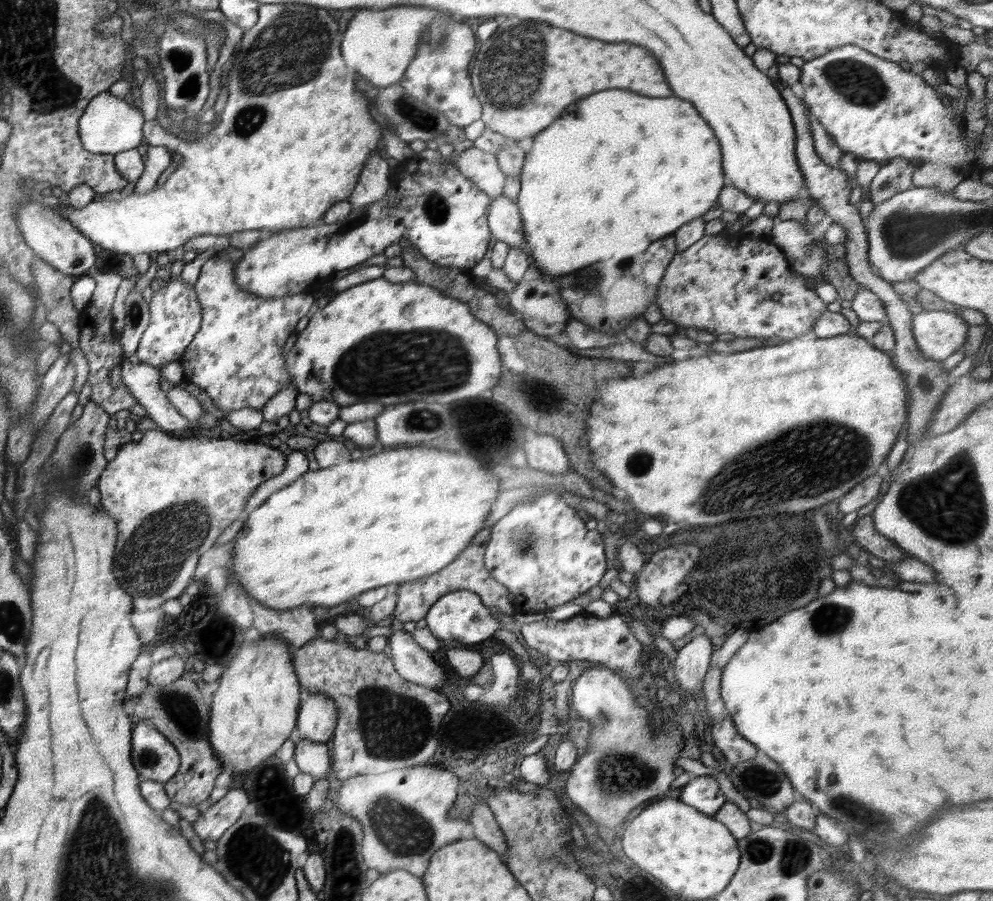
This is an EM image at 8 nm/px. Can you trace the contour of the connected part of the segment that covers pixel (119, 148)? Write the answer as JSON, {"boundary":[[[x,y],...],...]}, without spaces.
{"boundary":[[[109,90],[100,94],[86,108],[79,120],[79,135],[83,147],[94,154],[120,154],[133,150],[143,141],[143,124],[145,118],[129,100],[112,96]]]}

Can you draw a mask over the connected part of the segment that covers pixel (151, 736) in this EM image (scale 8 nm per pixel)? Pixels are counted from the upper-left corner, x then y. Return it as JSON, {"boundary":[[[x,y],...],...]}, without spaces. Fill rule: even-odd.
{"boundary":[[[140,721],[133,733],[132,760],[139,771],[139,782],[166,783],[179,771],[176,747],[148,721]]]}

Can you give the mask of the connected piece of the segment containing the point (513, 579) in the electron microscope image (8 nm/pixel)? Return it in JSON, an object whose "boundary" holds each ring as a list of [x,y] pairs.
{"boundary":[[[546,491],[535,499],[516,503],[506,516],[490,528],[490,540],[485,550],[484,566],[500,585],[504,585],[518,600],[532,610],[546,613],[557,606],[570,602],[597,585],[606,572],[604,543],[596,529],[585,529],[585,522],[560,495]]]}

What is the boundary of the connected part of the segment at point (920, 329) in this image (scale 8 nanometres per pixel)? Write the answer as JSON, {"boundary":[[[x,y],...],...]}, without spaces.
{"boundary":[[[932,308],[912,318],[912,334],[926,359],[944,361],[963,349],[969,324],[947,308]]]}

